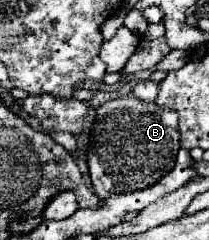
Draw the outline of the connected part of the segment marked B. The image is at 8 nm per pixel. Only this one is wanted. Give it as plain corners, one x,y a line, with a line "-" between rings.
129,94
127,98
115,98
101,104
95,110
95,120
89,130
89,150
87,150
87,166
95,194
99,198
105,198
109,192
133,192
133,190
143,190
143,186
155,184
173,168
177,150
179,150
179,130
177,130
175,110
157,106
155,102
149,104
141,102
133,94

